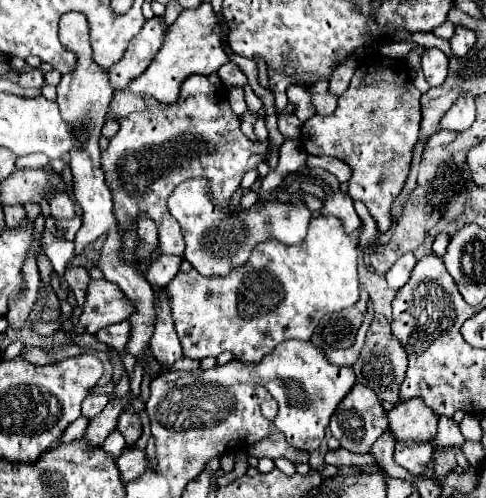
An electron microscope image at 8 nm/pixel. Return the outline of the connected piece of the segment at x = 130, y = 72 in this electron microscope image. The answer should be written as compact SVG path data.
M156 16L152 20L146 20L144 28L130 42L124 58L108 70L110 86L114 90L124 90L132 80L136 80L138 74L142 74L152 62L154 54L162 44L162 38L164 38L162 22Z

